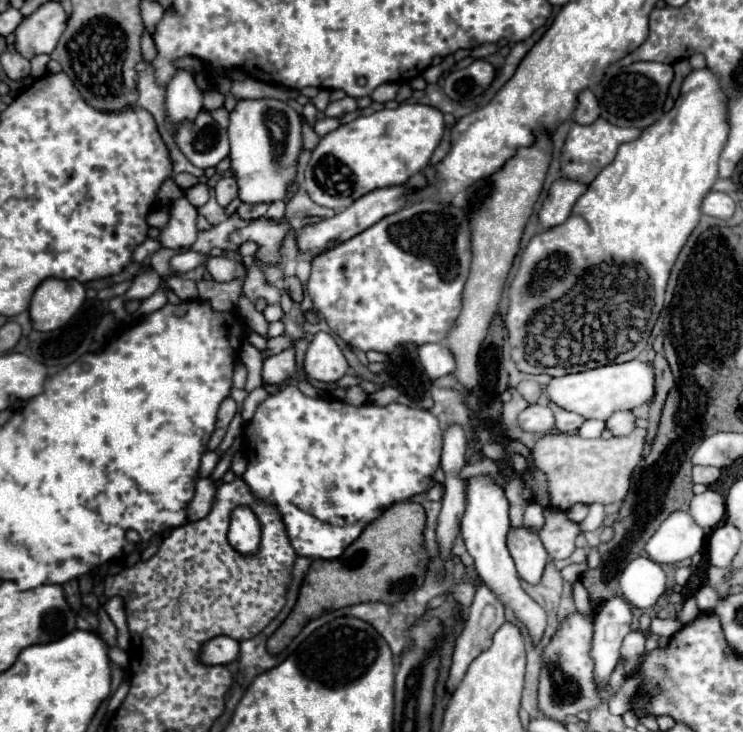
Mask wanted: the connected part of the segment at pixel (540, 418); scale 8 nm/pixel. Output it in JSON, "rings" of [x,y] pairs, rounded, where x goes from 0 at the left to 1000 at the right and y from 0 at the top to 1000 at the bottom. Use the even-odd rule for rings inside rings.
{"rings":[[[709,555],[707,560],[699,563],[699,582],[707,590],[720,590],[720,593],[739,593],[744,587],[747,568],[739,555]]]}

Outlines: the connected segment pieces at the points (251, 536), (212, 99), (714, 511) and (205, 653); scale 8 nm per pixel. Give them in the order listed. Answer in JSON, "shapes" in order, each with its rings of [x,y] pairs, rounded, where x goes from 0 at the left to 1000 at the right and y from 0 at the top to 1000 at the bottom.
{"shapes":[[[[319,694],[311,705],[308,740],[324,757],[341,757],[349,749],[351,724],[343,702],[335,694]]],[[[289,123],[276,126],[276,139],[273,142],[276,142],[276,150],[292,150],[292,148],[300,145],[300,131]]],[[[949,669],[946,675],[933,678],[930,683],[930,705],[943,721],[962,721],[976,705],[976,680],[960,669]]],[[[289,869],[271,883],[268,902],[271,907],[289,910],[289,907],[308,907],[322,896],[322,877],[308,869]]]]}

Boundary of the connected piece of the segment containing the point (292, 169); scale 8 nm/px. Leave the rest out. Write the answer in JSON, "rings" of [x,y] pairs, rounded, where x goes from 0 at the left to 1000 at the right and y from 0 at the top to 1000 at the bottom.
{"rings":[[[346,134],[319,137],[308,153],[311,230],[319,240],[322,270],[327,276],[370,276],[384,270],[384,254],[400,238],[400,216],[405,210],[405,167],[402,156],[378,137]]]}

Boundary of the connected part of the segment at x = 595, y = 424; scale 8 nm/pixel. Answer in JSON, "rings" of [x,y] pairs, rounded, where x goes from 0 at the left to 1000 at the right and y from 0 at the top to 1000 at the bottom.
{"rings":[[[790,574],[790,577],[779,585],[779,593],[782,593],[785,598],[806,598],[812,587],[814,587],[814,577],[812,577],[812,574]]]}

